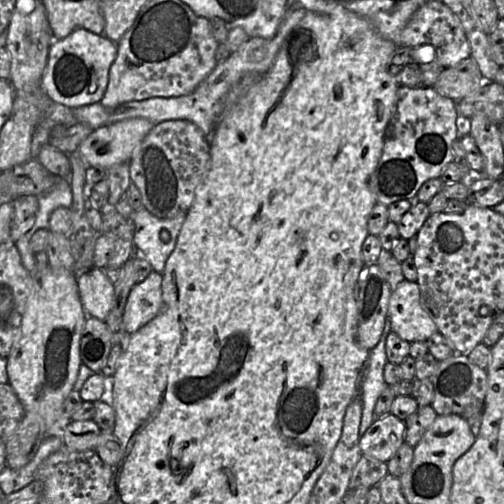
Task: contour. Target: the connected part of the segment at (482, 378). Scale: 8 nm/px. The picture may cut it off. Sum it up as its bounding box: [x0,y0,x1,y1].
[431,353,487,438]

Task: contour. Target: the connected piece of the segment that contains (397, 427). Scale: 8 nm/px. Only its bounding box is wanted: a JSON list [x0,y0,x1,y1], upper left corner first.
[360,413,405,462]

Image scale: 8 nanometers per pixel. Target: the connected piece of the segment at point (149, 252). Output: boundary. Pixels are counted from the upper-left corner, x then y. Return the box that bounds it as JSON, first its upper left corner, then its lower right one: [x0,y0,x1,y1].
[131,208,187,273]

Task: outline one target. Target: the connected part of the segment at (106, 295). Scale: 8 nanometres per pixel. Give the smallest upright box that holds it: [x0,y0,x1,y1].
[77,267,114,321]

